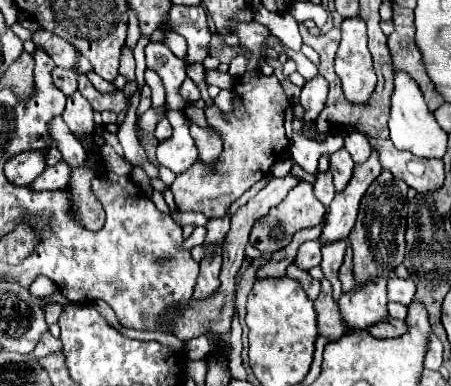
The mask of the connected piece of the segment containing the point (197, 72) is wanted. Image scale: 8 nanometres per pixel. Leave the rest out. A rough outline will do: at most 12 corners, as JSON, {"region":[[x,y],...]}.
{"region":[[202,63],[188,65],[188,77],[200,87],[202,99],[210,105]]}

